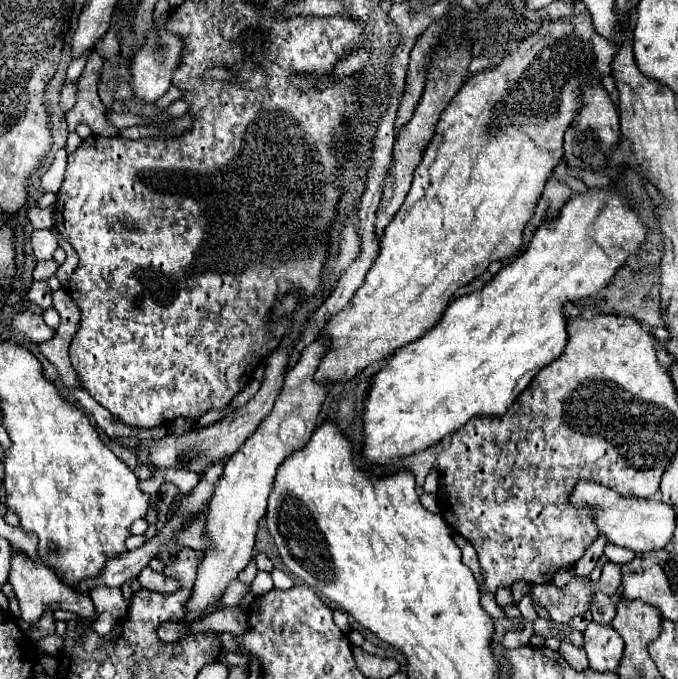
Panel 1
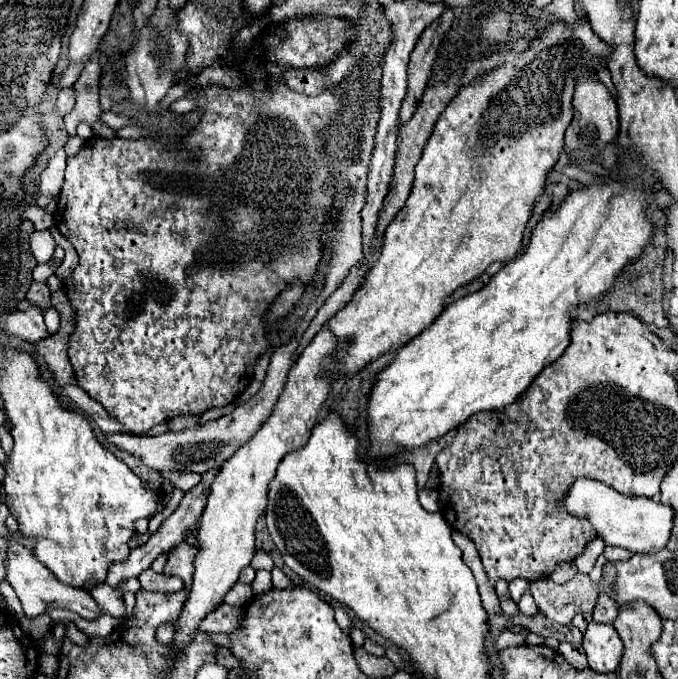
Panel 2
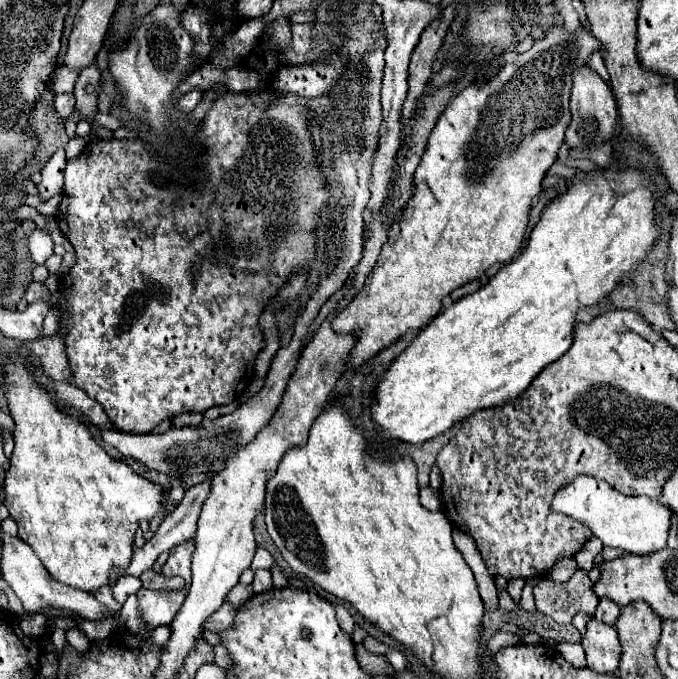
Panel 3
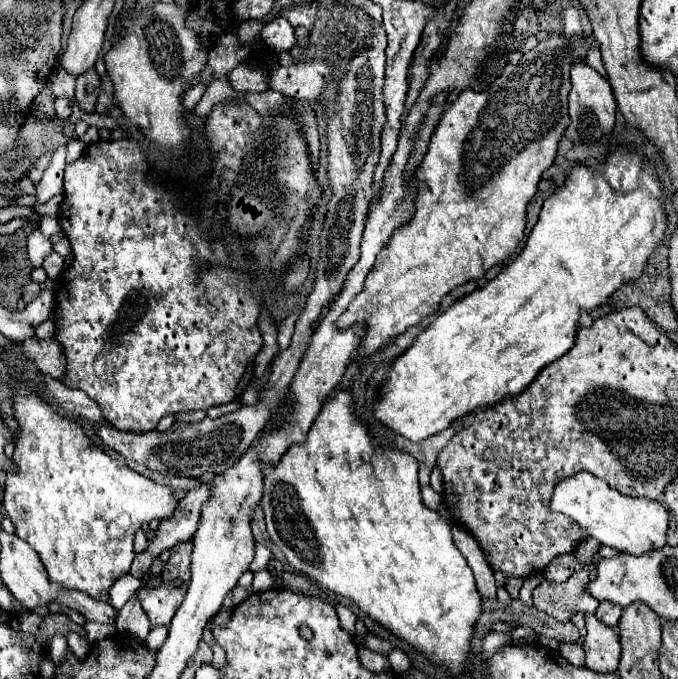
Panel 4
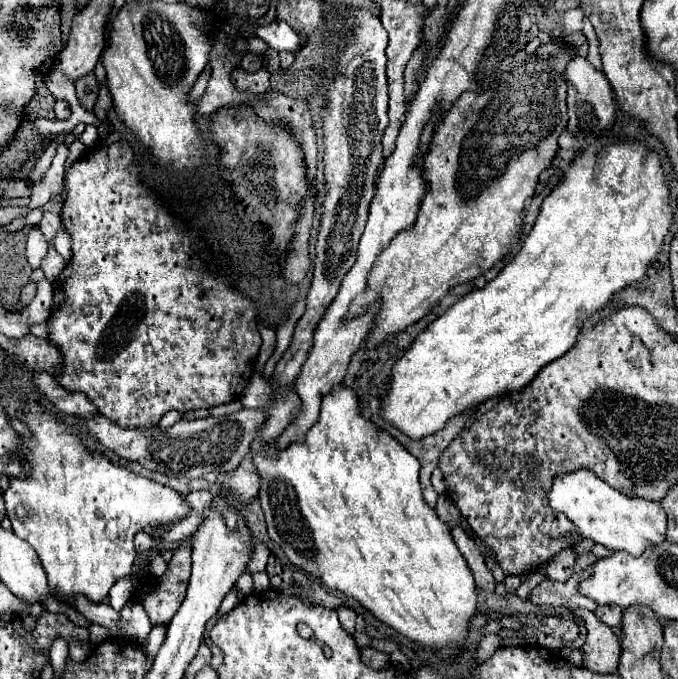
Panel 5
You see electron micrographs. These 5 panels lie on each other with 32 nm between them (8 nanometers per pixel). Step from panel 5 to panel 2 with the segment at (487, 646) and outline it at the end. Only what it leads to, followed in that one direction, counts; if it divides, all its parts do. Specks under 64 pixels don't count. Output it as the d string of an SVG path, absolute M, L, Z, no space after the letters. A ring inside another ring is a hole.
M504 630L504 632L496 638L496 650L504 650L504 648L508 648L508 646L522 646L526 634L528 634L528 630L518 632L518 634Z

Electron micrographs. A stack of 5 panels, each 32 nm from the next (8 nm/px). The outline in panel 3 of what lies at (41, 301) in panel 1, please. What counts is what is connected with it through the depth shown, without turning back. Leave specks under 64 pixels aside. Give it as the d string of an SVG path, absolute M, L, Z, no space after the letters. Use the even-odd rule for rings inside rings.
M32 282L32 284L26 288L24 298L26 298L26 302L36 302L36 300L44 298L46 292L48 292L48 290L46 290L44 284L40 284L40 282Z

